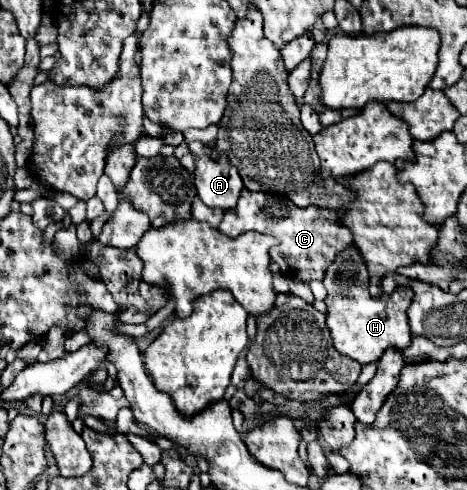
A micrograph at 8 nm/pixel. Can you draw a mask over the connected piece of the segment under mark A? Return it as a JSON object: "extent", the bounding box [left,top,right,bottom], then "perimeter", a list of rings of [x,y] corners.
{"extent":[194,152,244,210],"perimeter":[[[196,152],[194,186],[206,206],[222,210],[234,208],[244,188],[238,168],[230,164],[230,158],[224,152],[218,154],[214,162],[200,162],[200,154]]]}

